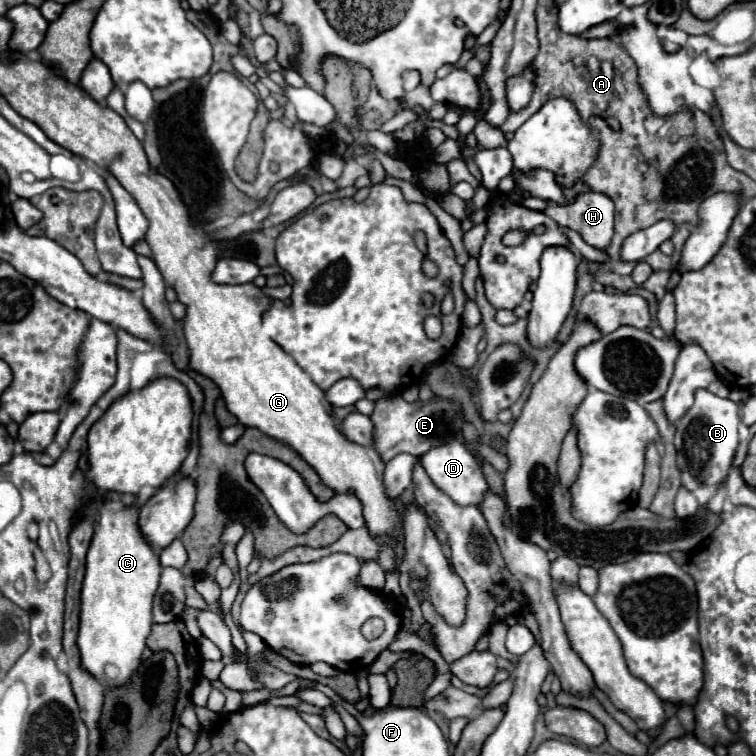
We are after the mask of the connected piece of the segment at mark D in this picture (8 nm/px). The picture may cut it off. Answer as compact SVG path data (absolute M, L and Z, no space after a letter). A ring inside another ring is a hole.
M456 440L448 442L448 444L442 444L438 448L432 448L428 450L422 458L420 458L426 474L432 478L432 482L444 492L448 494L456 504L462 504L462 506L468 506L468 504L478 504L488 488L486 484L486 478L480 470L480 464L478 460L468 452L468 448Z

